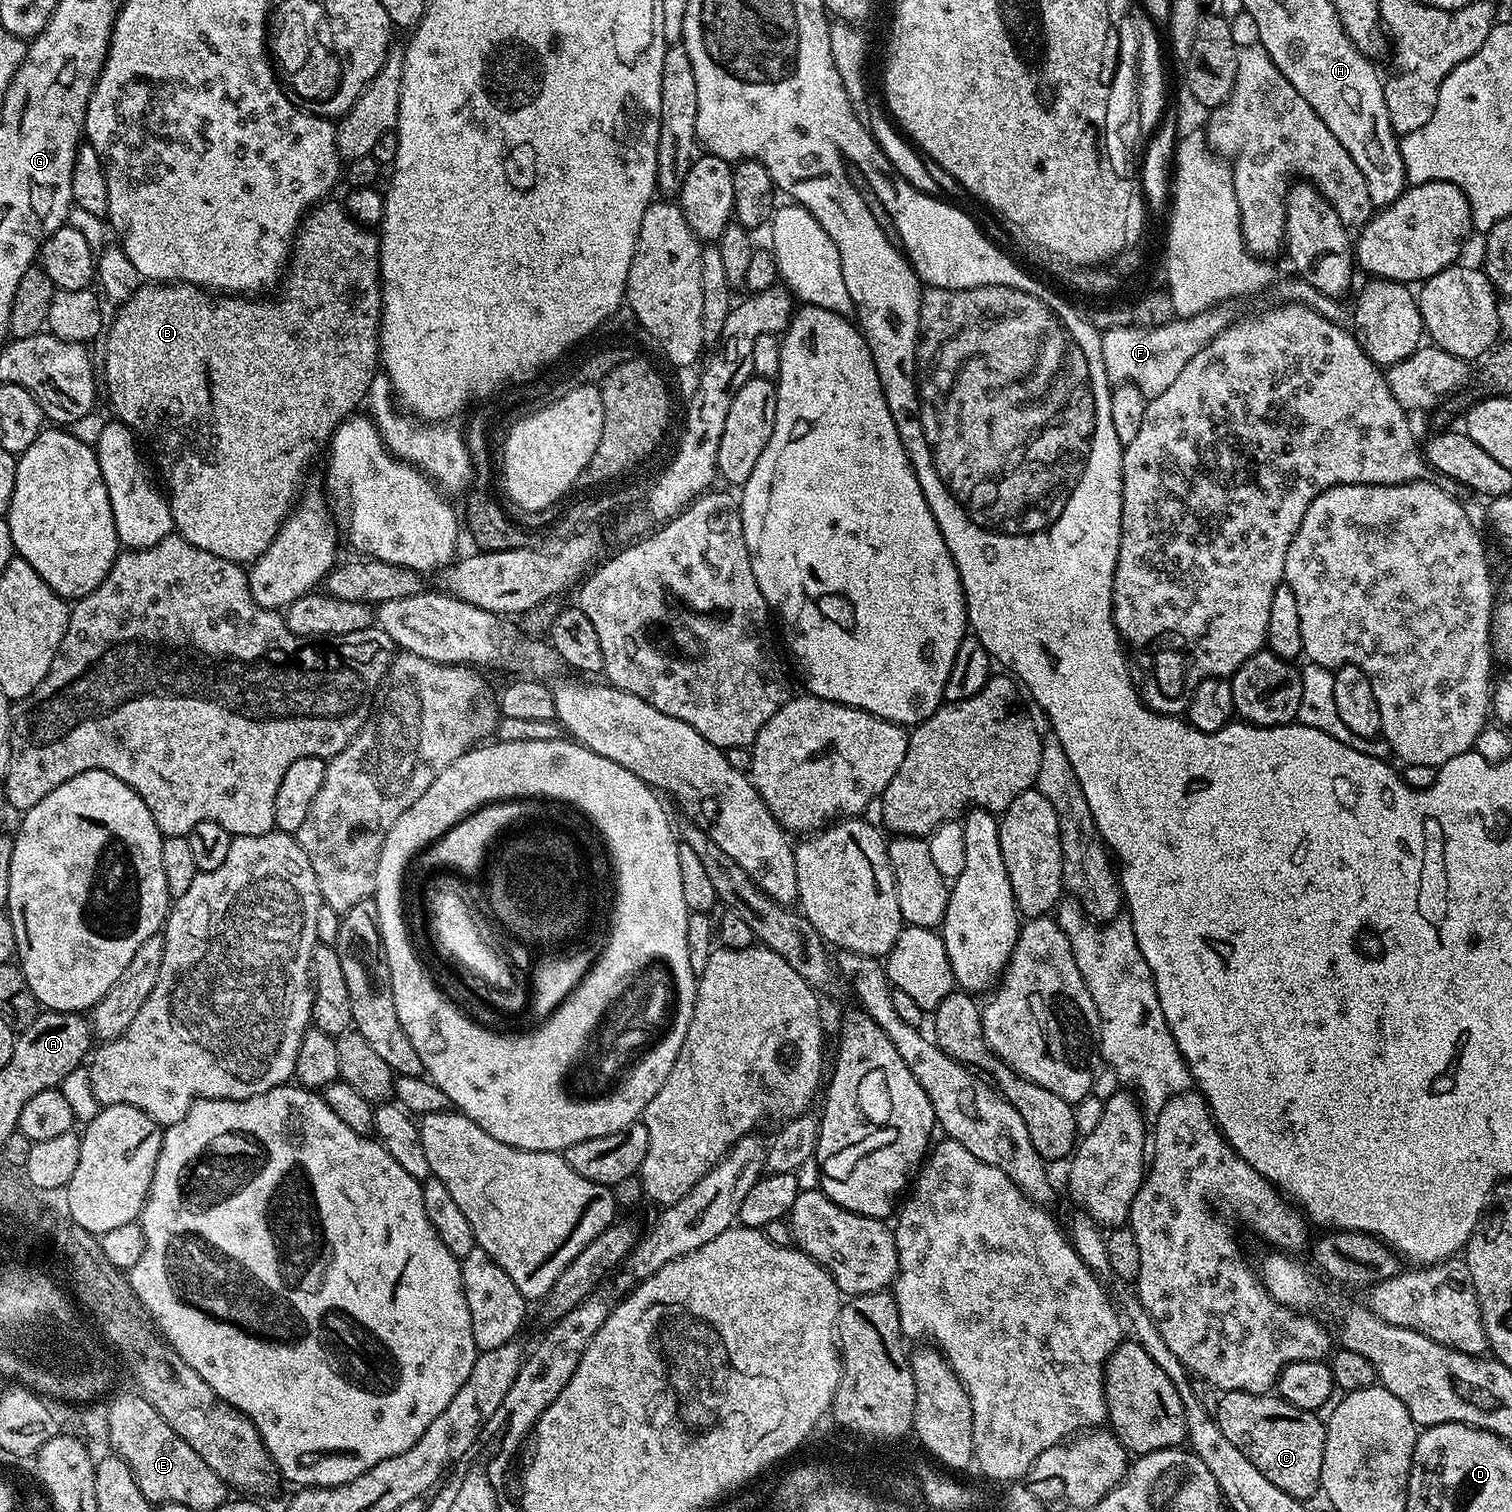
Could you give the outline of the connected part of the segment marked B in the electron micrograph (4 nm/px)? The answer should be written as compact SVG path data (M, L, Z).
M325 198L311 208L307 216L300 221L300 227L296 230L296 239L292 241L292 254L290 263L286 268L286 275L282 280L282 287L275 293L277 294L273 300L260 300L264 298L253 298L248 294L213 294L203 288L194 286L193 284L162 284L159 282L144 282L141 283L139 290L124 301L116 309L116 316L106 328L106 335L104 340L104 372L102 368L102 380L108 383L108 400L116 407L114 409L114 416L117 420L120 419L125 429L136 433L137 437L148 439L150 447L156 451L156 460L160 463L159 475L164 475L163 483L166 485L166 492L168 495L168 505L170 506L170 514L172 515L173 529L186 542L190 542L194 546L198 546L200 550L206 550L210 554L218 554L218 558L226 558L232 560L235 564L241 566L247 565L249 562L255 562L261 554L271 544L271 540L275 538L276 532L279 530L281 524L288 517L289 512L292 511L294 505L297 503L298 495L296 491L300 488L300 483L304 480L304 471L308 468L308 463L312 460L312 455L316 452L316 447L319 446L320 440L327 441L332 433L336 431L337 426L344 420L349 419L357 411L356 408L365 403L368 399L368 391L370 390L370 382L378 374L378 365L380 364L380 307L382 306L382 298L380 297L380 238L379 235L371 228L365 228L364 225L357 223L351 216L348 215L347 208L339 199Z

